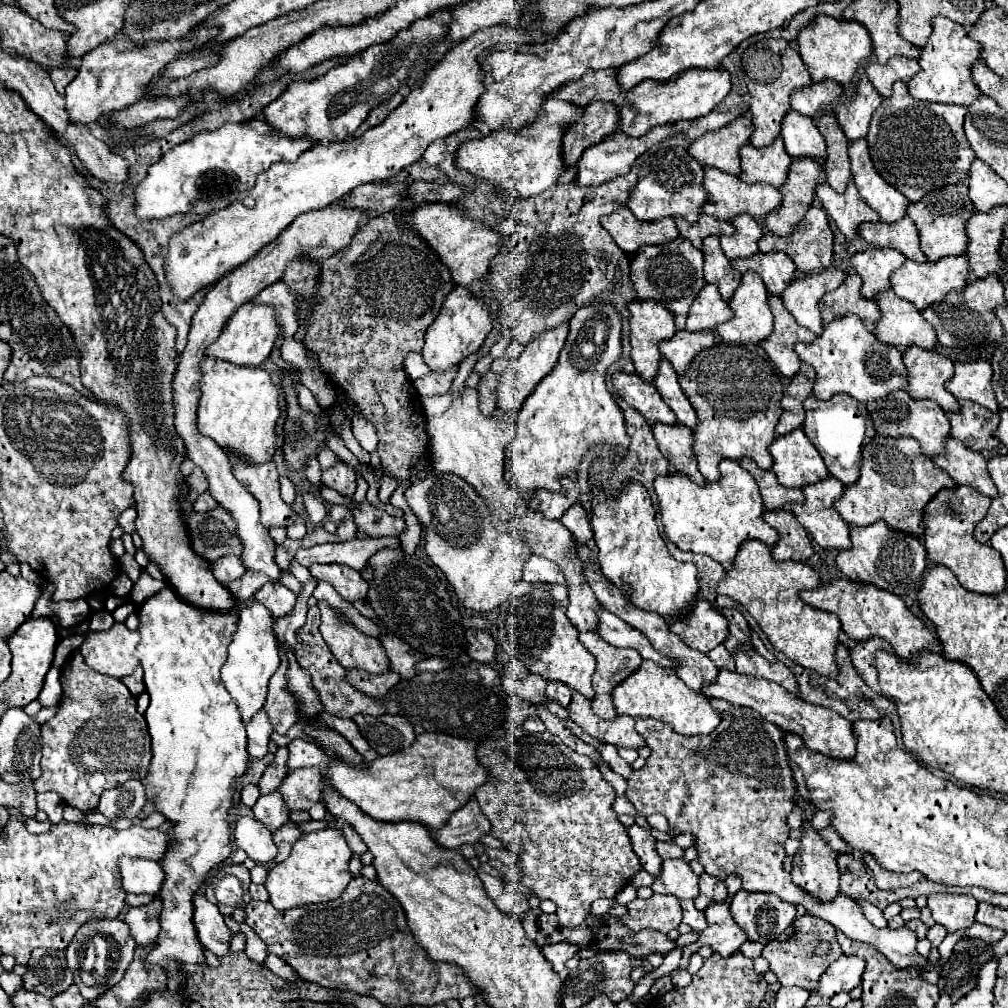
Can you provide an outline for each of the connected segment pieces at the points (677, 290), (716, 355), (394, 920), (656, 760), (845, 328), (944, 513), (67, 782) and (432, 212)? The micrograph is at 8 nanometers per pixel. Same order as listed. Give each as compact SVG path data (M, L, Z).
M680 237L670 243L640 247L638 253L632 257L630 277L638 299L654 299L662 303L670 313L686 315L700 289L706 285L702 267L704 267L702 251Z
M716 343L694 357L694 363L690 363L686 375L678 377L678 383L698 415L698 425L692 431L694 455L700 473L708 481L718 479L718 463L722 459L750 457L762 469L772 467L768 447L776 437L776 423L782 415L782 381L778 369L762 353L742 345Z
M354 877L342 897L288 911L276 911L268 901L250 901L246 923L266 943L268 953L284 959L310 983L370 995L390 1007L430 1007L478 993L462 967L432 961L422 947L418 949L400 903L378 881Z
M736 707L734 715L730 713L722 715L722 723L710 735L684 737L674 733L670 725L654 719L638 719L636 731L646 739L646 745L652 749L652 755L646 759L646 765L640 771L634 771L628 777L626 797L634 805L638 815L650 817L652 813L662 813L668 819L670 829L680 833L692 833L696 837L696 849L700 853L698 861L708 875L726 879L730 873L736 873L742 877L746 891L768 891L768 893L776 893L788 903L804 905L810 915L816 915L832 923L846 937L876 947L890 963L894 963L894 967L898 969L914 967L924 981L938 983L938 971L936 969L926 971L924 969L926 957L916 953L914 931L910 931L908 927L876 929L862 915L862 909L858 907L858 903L854 903L854 899L846 895L838 895L832 903L818 903L800 887L796 887L790 879L790 873L782 869L784 841L788 839L788 833L790 833L790 829L786 827L786 817L794 809L792 797L796 793L796 783L788 765L786 745L782 739L784 733L776 725L764 721L758 713L750 709Z
M844 315L830 321L830 325L824 325L824 331L812 343L796 343L794 347L798 357L816 371L814 395L818 399L830 399L836 393L846 393L860 403L868 403L894 389L908 387L902 351L878 341L856 315Z
M954 485L952 489L938 491L924 509L924 547L930 561L936 565L946 565L964 589L996 595L1006 589L1006 571L1002 557L998 555L998 551L994 551L994 547L978 543L972 535L974 527L986 515L988 507L990 499L968 485Z
M74 651L68 659L68 663L62 669L60 675L62 685L62 699L58 703L56 715L48 719L40 731L42 731L42 775L34 781L36 793L54 791L60 795L60 799L80 809L82 813L96 809L98 799L102 791L116 787L118 783L124 783L128 779L144 779L148 773L148 765L152 759L150 749L150 735L146 729L144 717L136 711L136 697L130 695L128 687L108 675L100 675L98 671L86 667L82 653Z
M422 203L414 207L414 215L410 215L410 227L430 243L430 249L446 263L446 267L452 273L452 279L456 285L472 285L474 281L480 281L486 277L490 269L490 259L500 253L502 249L502 235L484 227L482 223L476 223L472 219L466 219L460 207L456 205L444 205L444 203Z

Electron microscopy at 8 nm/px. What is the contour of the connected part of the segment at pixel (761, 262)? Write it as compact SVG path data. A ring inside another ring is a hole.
M782 251L758 253L752 255L750 259L732 259L730 265L740 273L746 273L750 269L756 271L762 277L770 295L782 295L782 291L794 279L796 273L794 263Z

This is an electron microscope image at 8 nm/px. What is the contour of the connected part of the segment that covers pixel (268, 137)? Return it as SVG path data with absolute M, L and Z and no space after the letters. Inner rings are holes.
M262 119L250 123L224 123L218 131L202 131L194 139L172 147L162 159L150 165L146 179L136 187L136 215L140 219L162 219L174 213L206 215L238 201L240 193L254 187L256 177L272 163L294 161L314 143L310 139L286 139L270 131Z

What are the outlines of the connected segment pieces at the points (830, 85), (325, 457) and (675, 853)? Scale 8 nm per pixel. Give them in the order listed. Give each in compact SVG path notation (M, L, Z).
M834 81L826 83L812 83L810 87L802 87L790 95L792 109L806 117L818 117L828 109L828 105L834 105L842 95L842 85Z
M322 447L318 453L318 461L320 461L322 469L330 469L334 463L338 463L338 457L328 447Z
M658 841L656 843L656 849L660 853L660 857L666 861L666 859L682 859L684 857L684 849L674 845L674 843L666 843L666 841Z

